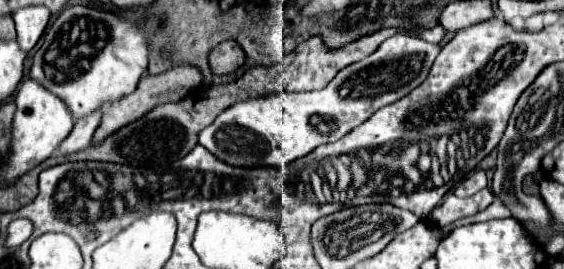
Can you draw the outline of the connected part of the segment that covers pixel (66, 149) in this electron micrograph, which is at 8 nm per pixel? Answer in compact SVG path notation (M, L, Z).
M96 111L88 117L76 121L70 135L60 143L60 155L72 155L72 153L78 153L78 151L86 149L92 141L92 135L94 135L96 127L100 125L100 117L102 117L102 111Z

